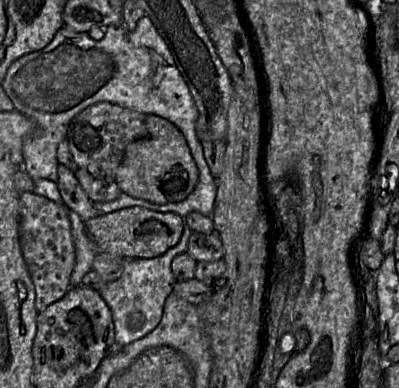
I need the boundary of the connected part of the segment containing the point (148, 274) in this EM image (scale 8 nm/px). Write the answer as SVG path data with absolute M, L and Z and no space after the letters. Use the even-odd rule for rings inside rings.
M184 223L178 244L168 249L164 254L154 258L124 258L123 272L117 280L91 285L101 294L111 310L115 343L118 346L127 345L145 336L160 322L165 301L176 282L171 268L172 260L177 255L187 252L187 244L191 234L192 230Z

